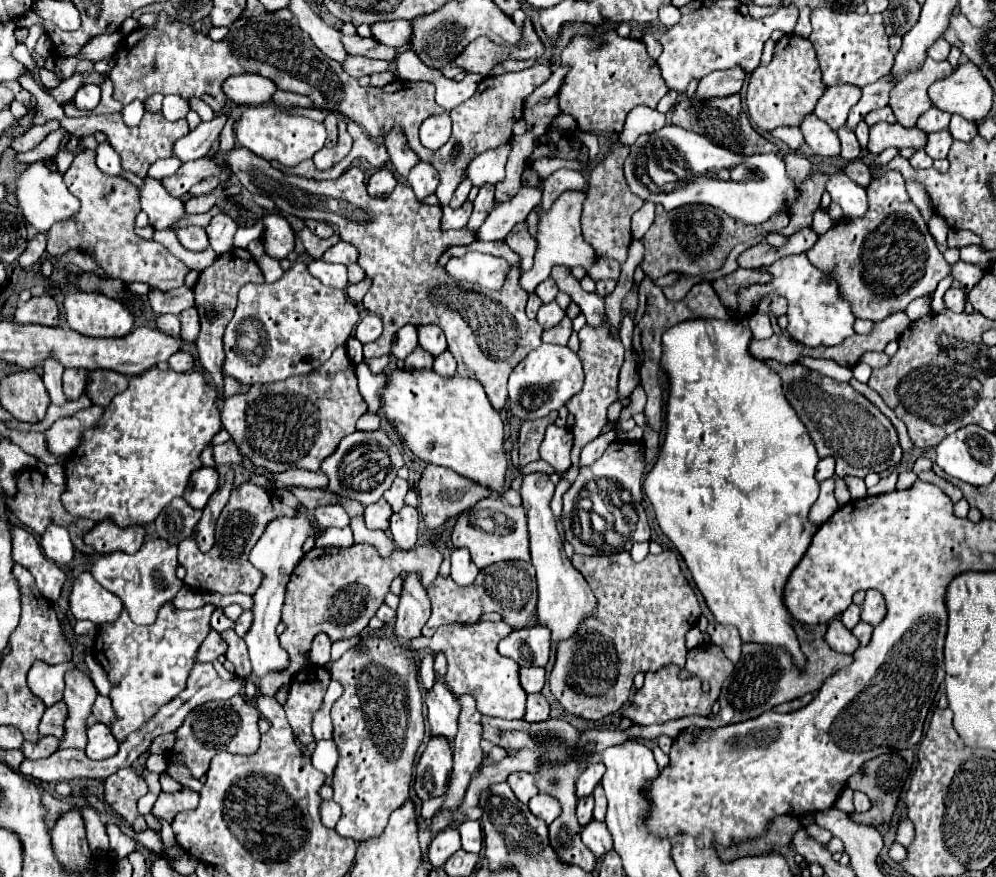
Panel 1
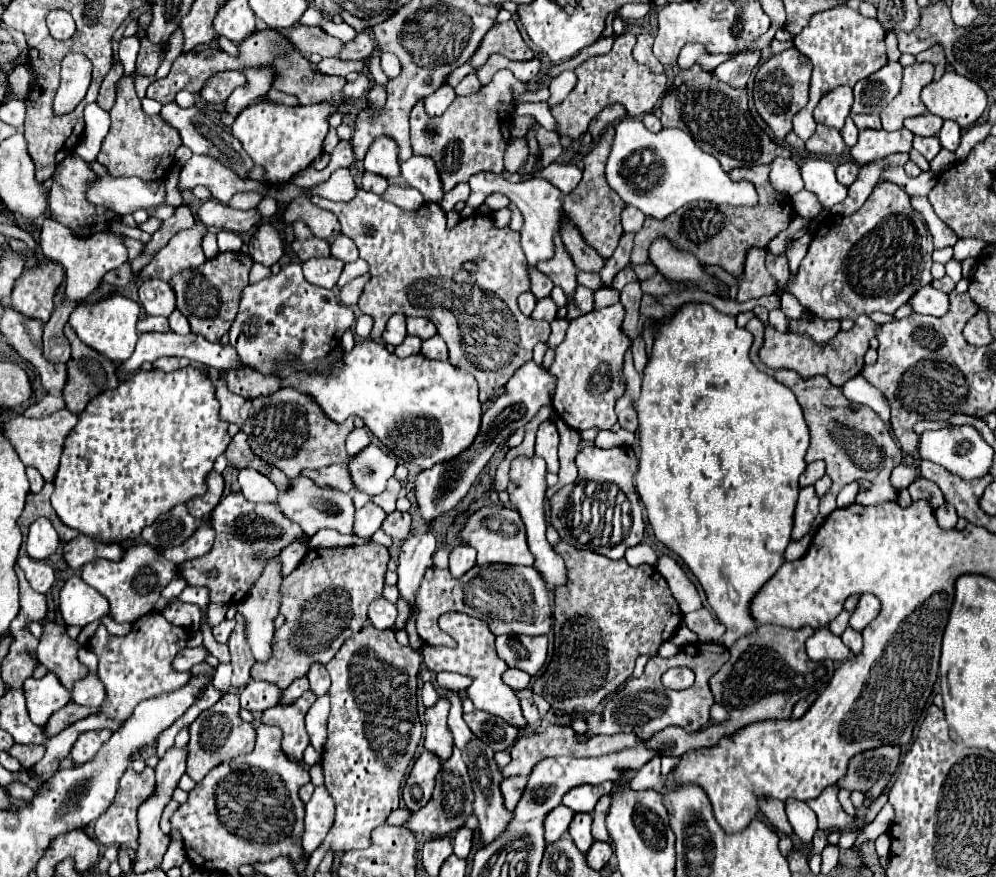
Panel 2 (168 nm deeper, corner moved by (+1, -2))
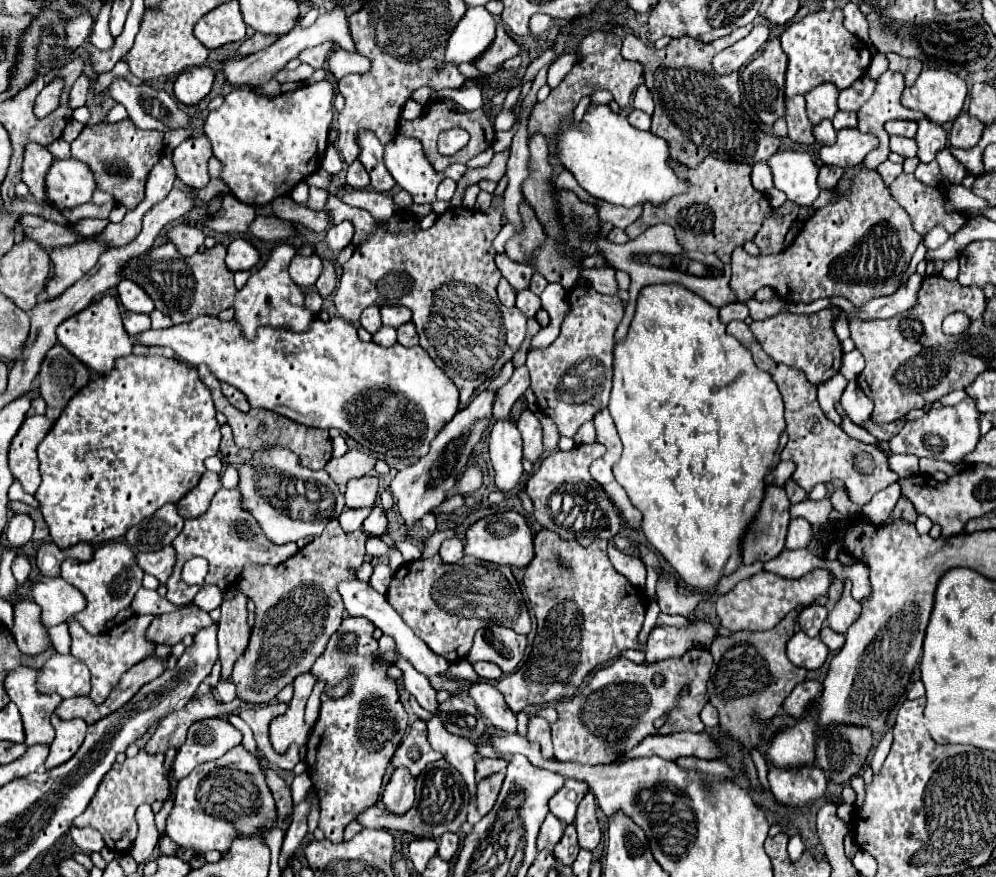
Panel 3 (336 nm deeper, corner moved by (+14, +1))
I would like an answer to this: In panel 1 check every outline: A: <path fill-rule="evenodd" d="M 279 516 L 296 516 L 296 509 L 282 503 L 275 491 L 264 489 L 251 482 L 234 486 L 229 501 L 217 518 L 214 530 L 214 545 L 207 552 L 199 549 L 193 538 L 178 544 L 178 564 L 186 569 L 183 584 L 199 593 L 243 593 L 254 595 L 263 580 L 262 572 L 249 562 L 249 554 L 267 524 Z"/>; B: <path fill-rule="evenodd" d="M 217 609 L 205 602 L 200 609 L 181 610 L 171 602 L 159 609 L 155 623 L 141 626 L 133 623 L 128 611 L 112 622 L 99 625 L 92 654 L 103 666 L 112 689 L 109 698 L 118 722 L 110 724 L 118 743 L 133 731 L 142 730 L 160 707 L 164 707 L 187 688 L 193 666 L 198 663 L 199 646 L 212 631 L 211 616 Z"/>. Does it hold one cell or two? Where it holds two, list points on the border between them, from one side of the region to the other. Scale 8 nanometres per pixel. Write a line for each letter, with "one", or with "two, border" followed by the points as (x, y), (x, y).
A: one
B: one

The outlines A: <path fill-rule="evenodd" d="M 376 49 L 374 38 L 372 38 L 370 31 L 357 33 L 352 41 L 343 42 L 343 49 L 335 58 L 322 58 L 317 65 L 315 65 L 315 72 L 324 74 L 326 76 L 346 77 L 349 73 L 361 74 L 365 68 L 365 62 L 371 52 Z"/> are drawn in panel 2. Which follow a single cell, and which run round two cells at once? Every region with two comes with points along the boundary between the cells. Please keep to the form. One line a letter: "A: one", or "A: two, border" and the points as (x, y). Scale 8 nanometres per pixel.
A: two, border (336, 58), (361, 59), (363, 61)

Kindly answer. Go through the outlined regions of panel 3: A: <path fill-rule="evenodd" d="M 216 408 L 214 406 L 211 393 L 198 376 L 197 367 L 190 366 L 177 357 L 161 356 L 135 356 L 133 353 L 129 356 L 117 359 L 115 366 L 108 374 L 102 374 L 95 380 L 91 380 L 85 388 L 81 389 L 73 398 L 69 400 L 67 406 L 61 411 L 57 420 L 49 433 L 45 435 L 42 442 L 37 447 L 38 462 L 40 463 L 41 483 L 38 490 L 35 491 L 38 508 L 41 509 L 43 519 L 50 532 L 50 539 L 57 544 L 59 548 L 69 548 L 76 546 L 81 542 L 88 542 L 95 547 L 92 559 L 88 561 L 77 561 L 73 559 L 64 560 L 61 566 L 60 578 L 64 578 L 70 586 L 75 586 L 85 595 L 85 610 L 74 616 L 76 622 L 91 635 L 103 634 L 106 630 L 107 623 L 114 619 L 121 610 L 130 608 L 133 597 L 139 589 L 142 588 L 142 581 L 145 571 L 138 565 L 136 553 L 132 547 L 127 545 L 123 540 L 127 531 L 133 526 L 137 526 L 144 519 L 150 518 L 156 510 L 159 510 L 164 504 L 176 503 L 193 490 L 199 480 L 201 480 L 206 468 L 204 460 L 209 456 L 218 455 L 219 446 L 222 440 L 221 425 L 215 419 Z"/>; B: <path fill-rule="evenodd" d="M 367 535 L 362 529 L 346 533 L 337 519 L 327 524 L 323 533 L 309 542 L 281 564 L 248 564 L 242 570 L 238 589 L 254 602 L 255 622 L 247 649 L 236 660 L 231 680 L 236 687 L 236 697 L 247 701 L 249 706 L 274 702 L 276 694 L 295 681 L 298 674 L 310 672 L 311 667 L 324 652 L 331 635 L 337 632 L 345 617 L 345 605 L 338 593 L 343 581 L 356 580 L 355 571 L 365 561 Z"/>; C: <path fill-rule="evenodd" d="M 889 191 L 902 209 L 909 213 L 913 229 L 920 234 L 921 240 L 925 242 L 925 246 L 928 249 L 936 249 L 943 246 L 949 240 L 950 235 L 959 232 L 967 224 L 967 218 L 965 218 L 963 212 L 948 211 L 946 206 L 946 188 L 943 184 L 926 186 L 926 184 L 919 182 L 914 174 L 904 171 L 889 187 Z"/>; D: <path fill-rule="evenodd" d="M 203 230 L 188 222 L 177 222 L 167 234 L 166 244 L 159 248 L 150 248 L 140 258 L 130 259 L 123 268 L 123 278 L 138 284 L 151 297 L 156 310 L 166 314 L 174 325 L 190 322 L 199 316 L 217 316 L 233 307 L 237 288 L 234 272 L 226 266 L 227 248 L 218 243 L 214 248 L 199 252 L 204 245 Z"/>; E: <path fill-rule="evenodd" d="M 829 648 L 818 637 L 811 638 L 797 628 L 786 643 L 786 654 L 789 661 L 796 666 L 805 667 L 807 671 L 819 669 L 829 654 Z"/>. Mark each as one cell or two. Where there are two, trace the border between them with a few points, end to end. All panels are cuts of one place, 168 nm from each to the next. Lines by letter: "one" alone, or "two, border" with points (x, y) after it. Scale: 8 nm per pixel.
A: two, border (122, 540), (107, 541), (95, 548)
B: one
C: two, border (950, 234), (940, 225), (936, 225), (921, 237)
D: two, border (167, 242), (169, 241), (183, 255), (190, 255), (198, 251)
E: one

